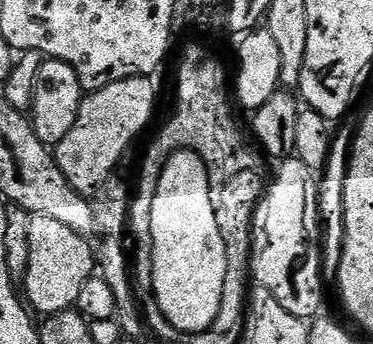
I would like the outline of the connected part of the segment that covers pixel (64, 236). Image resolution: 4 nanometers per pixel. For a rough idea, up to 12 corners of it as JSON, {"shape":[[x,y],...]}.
{"shape":[[32,216],[23,295],[38,316],[76,308],[94,248]]}

